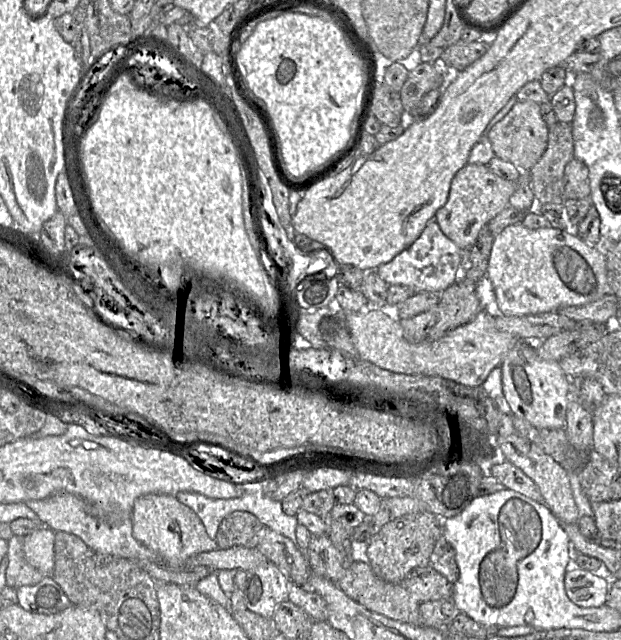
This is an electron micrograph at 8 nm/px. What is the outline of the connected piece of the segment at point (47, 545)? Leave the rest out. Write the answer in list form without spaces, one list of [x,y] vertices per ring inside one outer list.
[[[43,525],[24,537],[25,560],[45,577],[51,577],[54,570],[54,545],[56,532]]]

